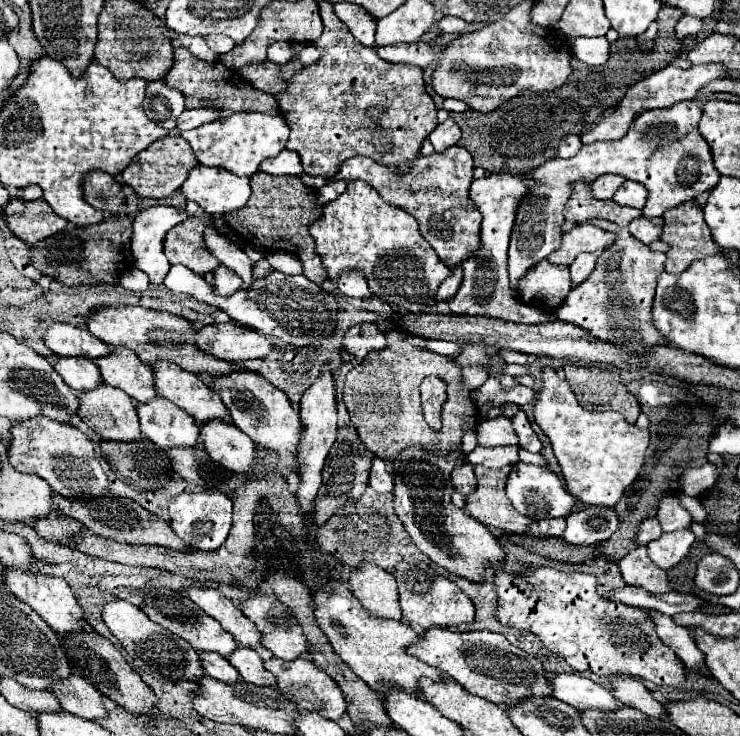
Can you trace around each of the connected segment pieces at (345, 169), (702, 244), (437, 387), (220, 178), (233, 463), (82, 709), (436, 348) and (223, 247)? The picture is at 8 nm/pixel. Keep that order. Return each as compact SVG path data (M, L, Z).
M452 146L446 152L434 152L432 156L418 156L410 174L398 174L366 156L354 156L342 162L334 180L340 178L346 182L366 180L388 204L412 214L420 224L422 236L430 242L446 266L456 268L480 250L482 214L468 196L468 188L472 184L472 158L462 146Z
M684 202L684 206L678 206L674 210L668 210L668 214L664 216L664 232L662 232L662 240L670 244L670 250L666 252L668 260L666 260L666 270L680 274L682 270L686 270L690 266L690 262L694 260L702 260L710 254L720 252L720 248L714 244L712 236L710 236L710 228L704 222L704 214L702 208L696 202Z
M426 376L422 386L422 408L426 414L426 422L434 428L440 430L440 408L446 400L446 384L438 376Z
M196 166L182 184L186 200L194 200L210 216L224 216L240 210L250 198L250 180L222 168Z
M212 420L202 426L200 440L210 458L236 474L254 474L258 466L256 444L232 422Z
M70 676L54 686L54 696L60 700L62 708L74 716L86 720L104 720L108 718L102 694L80 676Z
M422 338L426 348L432 350L432 352L440 352L444 356L454 356L458 354L458 350L462 350L460 344L454 344L454 342L448 342L448 340L432 340L432 338Z
M214 226L204 228L204 244L206 244L206 250L218 262L222 262L230 270L234 270L244 280L246 286L252 284L252 280L254 280L252 278L252 262L240 246L236 246L226 236L222 236Z

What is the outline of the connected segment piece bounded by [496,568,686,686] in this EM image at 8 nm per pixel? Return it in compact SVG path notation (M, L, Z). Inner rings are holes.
M526 568L524 576L510 576L506 572L500 572L496 576L496 590L498 590L498 620L504 626L536 634L550 652L564 658L568 666L576 672L590 670L602 678L632 676L640 680L650 680L658 686L682 686L686 682L686 666L658 638L656 624L652 622L648 612L598 596L596 578L590 574L558 572L554 568Z

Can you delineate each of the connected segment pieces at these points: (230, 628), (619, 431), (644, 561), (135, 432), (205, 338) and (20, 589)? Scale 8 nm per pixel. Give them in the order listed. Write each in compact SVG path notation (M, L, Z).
M192 586L192 588L188 588L188 598L196 606L200 606L208 616L218 620L220 626L226 632L230 632L240 646L248 646L254 650L264 648L262 634L258 632L254 622L250 622L244 614L240 614L240 610L232 604L232 600L226 598L222 592L214 590L214 588Z
M544 370L542 382L534 402L534 418L552 442L566 488L588 506L614 506L640 474L648 448L648 430L628 424L618 412L586 412L560 372Z
M636 548L630 554L626 554L620 562L618 568L622 572L622 578L630 586L640 586L652 594L658 592L670 592L670 578L668 572L660 566L656 566L646 548Z
M102 384L98 390L90 390L86 394L78 394L80 398L80 410L78 416L104 440L114 440L114 442L134 442L140 438L140 422L138 422L138 412L136 404L132 402L130 396L126 396L122 390Z
M210 324L198 330L196 344L216 358L242 362L250 358L266 358L274 346L264 334L238 324Z
M6 568L6 586L12 594L16 594L22 602L26 602L36 614L40 614L46 624L56 630L56 634L76 634L84 630L86 614L84 608L78 604L72 588L64 578L52 578L40 572L24 572L24 570L10 570Z

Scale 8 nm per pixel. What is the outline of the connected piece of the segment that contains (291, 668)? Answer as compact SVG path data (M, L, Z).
M302 656L296 660L270 658L264 662L264 666L266 666L266 670L270 670L278 678L278 690L282 690L282 694L286 694L286 698L290 698L300 710L322 714L328 720L338 720L338 718L346 716L348 704L342 696L340 686L326 672L318 670L308 656Z

